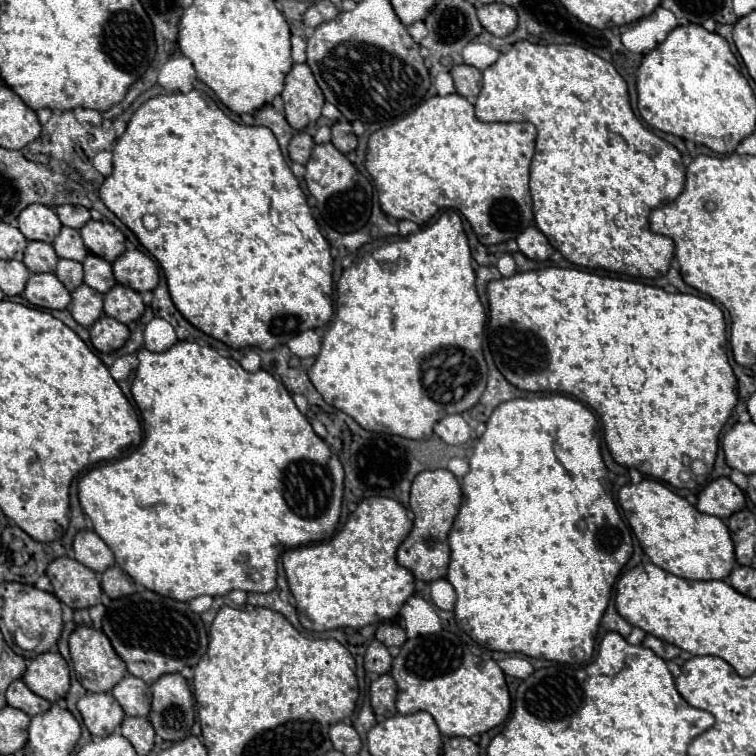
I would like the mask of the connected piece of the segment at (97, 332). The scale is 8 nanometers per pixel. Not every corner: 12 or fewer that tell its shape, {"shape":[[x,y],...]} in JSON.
{"shape":[[101,316],[91,328],[99,352],[119,350],[129,328],[115,318]]}

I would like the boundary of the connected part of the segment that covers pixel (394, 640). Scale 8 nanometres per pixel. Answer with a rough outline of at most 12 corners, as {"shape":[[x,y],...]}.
{"shape":[[379,624],[375,638],[385,646],[403,646],[405,630],[397,624]]}

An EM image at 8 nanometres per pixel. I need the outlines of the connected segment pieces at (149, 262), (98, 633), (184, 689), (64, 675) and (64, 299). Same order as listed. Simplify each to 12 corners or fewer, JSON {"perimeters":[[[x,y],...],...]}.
{"perimeters":[[[125,250],[113,262],[119,284],[155,290],[159,270],[141,250]],[[79,626],[69,638],[87,692],[110,692],[127,672],[105,632]],[[187,680],[153,684],[151,724],[163,740],[189,736],[195,710]],[[59,652],[29,660],[23,680],[41,698],[59,702],[69,666]],[[51,272],[31,274],[23,294],[39,308],[63,310],[69,290]]]}

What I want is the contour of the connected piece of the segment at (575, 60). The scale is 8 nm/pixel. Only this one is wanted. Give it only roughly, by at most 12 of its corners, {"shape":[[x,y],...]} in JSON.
{"shape":[[515,42],[481,122],[531,122],[537,228],[569,262],[667,274],[649,214],[679,150],[615,66]]}

